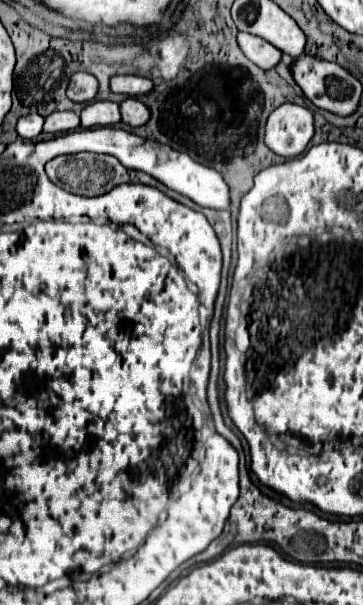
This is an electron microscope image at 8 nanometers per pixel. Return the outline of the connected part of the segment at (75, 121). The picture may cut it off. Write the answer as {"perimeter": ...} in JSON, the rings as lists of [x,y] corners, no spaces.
{"perimeter":[[[53,112],[51,116],[45,118],[43,130],[51,132],[51,134],[71,132],[71,130],[79,128],[79,122],[81,122],[79,114],[75,114],[75,112]]]}

